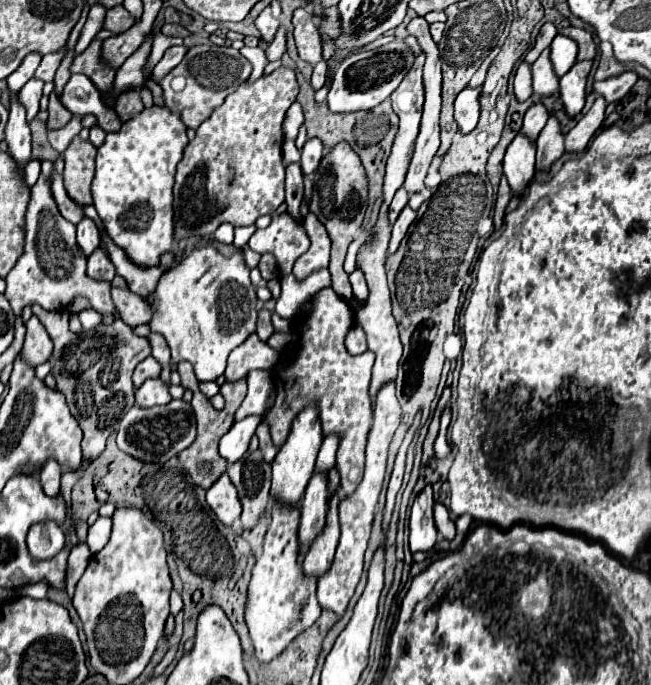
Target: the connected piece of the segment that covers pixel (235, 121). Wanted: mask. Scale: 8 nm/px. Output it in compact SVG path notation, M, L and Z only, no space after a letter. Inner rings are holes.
M279 67L269 75L259 77L253 83L241 83L237 91L233 91L223 105L219 105L209 119L205 119L193 141L187 143L183 151L183 159L177 165L175 175L175 239L195 239L199 235L209 237L221 223L237 225L253 225L257 217L275 213L277 207L285 201L285 167L281 159L283 145L283 129L281 123L285 119L287 109L295 103L299 93L299 85L295 79L295 71L289 67Z

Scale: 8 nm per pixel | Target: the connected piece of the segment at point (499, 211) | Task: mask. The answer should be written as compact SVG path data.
M501 177L501 183L499 183L499 191L497 191L497 201L495 201L495 225L501 225L503 223L503 215L505 215L505 207L511 199L511 189L509 189L509 183L505 177Z

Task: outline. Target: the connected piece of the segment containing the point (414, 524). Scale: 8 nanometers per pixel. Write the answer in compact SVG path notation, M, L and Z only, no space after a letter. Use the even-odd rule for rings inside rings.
M427 485L415 499L409 517L409 549L411 553L427 553L433 549L437 529L433 521L433 491Z

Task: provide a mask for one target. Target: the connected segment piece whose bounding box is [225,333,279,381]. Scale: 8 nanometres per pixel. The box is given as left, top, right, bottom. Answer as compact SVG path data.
M253 333L249 339L231 351L225 377L227 381L237 381L239 377L245 377L253 369L273 369L279 361L279 353L271 349L267 343L259 341L259 337Z

